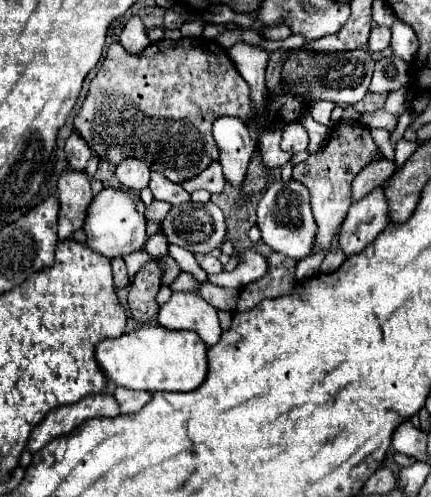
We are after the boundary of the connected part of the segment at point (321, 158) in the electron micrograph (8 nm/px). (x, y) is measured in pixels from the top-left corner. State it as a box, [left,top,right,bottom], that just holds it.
[292,122,378,252]

